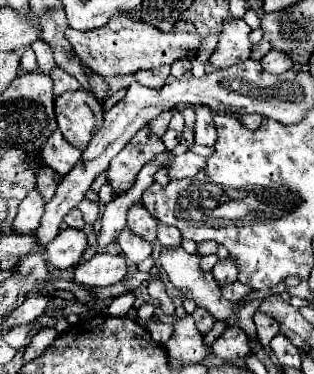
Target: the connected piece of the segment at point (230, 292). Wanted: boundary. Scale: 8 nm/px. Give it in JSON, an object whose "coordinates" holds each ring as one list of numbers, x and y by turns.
{"coordinates":[[234,282,234,284,228,284,228,286,224,286,222,288,222,294,230,300,230,302,240,302,240,300,244,300,248,294,252,292,252,288,246,288,246,284,242,284,242,282]]}

